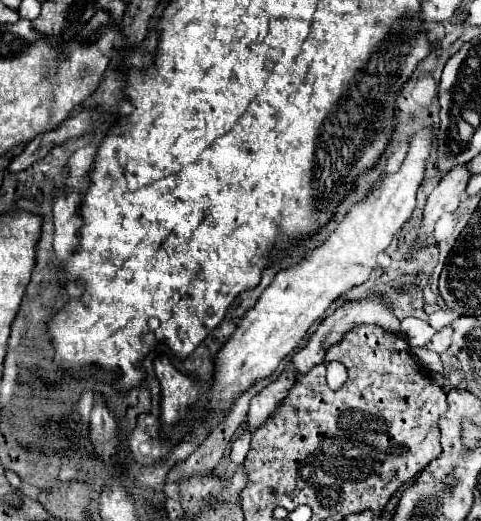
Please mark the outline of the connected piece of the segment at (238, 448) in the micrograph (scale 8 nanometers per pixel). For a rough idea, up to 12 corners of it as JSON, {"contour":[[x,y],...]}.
{"contour":[[247,429],[239,433],[231,447],[231,461],[227,479],[245,461],[249,451],[251,433]]}

